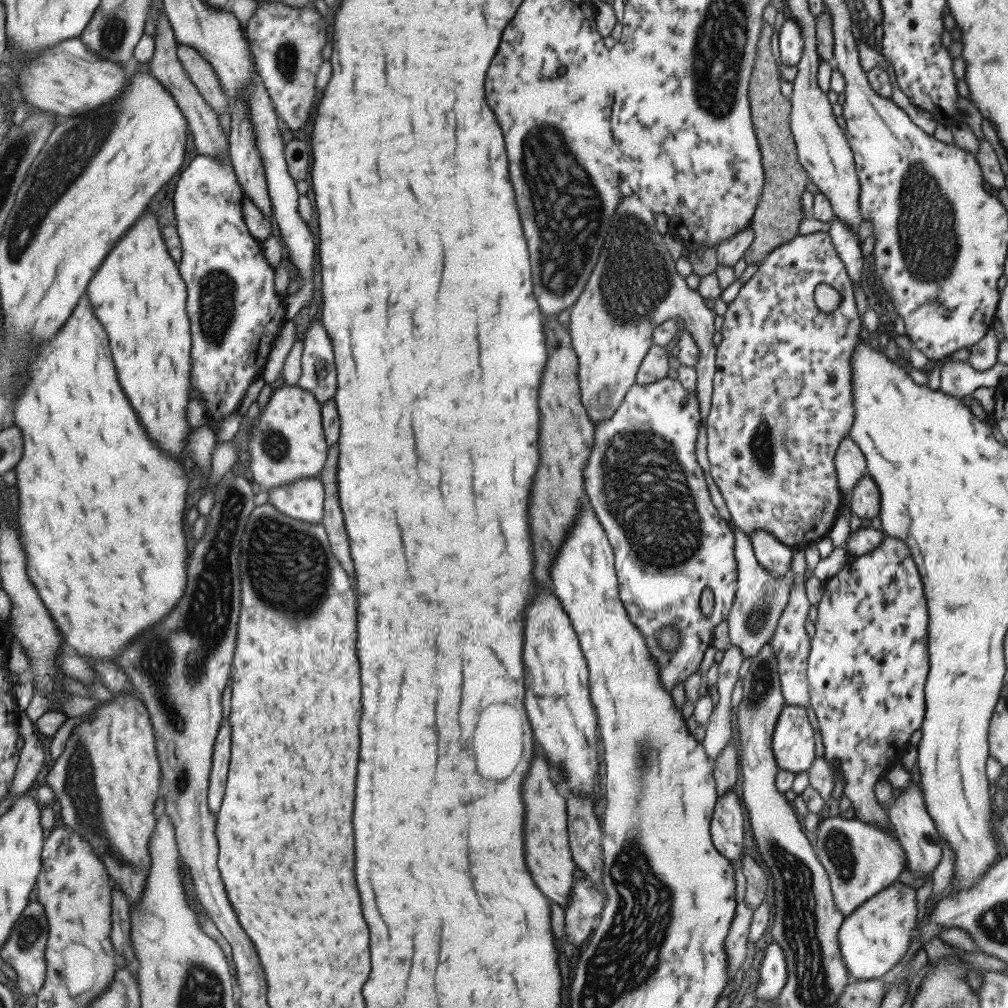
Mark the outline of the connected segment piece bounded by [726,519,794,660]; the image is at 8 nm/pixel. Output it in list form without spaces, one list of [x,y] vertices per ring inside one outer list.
[[[731,519],[728,520],[728,527],[734,538],[732,553],[736,562],[736,591],[726,618],[729,644],[739,650],[743,660],[751,660],[768,643],[781,611],[789,602],[794,572],[787,569],[780,579],[774,577],[754,557],[748,536]]]

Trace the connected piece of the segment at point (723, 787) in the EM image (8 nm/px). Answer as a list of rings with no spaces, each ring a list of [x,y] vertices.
[[[732,739],[728,740],[726,747],[719,753],[714,761],[713,779],[715,780],[716,796],[721,796],[737,783],[738,770],[738,748]]]

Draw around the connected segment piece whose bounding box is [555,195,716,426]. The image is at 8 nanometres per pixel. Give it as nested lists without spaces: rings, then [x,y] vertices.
[[[635,195],[621,198],[621,200],[619,200],[619,204],[617,204],[617,208],[615,208],[615,211],[613,211],[611,216],[611,224],[609,224],[609,228],[607,228],[607,232],[605,232],[605,240],[603,240],[603,245],[601,247],[600,253],[598,254],[597,262],[592,268],[592,271],[590,272],[590,275],[584,284],[583,290],[579,293],[575,303],[570,308],[557,313],[555,319],[564,328],[569,328],[570,341],[578,362],[578,371],[576,377],[578,378],[580,401],[591,422],[594,424],[602,421],[603,419],[608,419],[615,412],[615,409],[619,406],[621,399],[625,396],[627,389],[634,385],[635,375],[641,359],[645,356],[647,349],[653,346],[651,340],[652,328],[655,328],[655,325],[661,324],[665,320],[673,318],[679,319],[681,321],[682,327],[690,332],[690,335],[693,337],[693,340],[699,349],[698,359],[693,367],[696,370],[696,400],[698,401],[699,414],[701,423],[706,426],[706,416],[709,412],[710,398],[712,395],[712,376],[715,372],[714,354],[716,351],[716,346],[713,346],[712,343],[712,334],[715,333],[715,328],[713,326],[714,316],[715,315],[705,307],[702,296],[699,296],[699,293],[696,290],[690,289],[686,285],[684,278],[675,271],[674,261],[669,256],[667,248],[662,242],[662,236],[659,235],[659,232],[656,230],[654,223],[654,213],[649,211],[643,204],[641,204]]]

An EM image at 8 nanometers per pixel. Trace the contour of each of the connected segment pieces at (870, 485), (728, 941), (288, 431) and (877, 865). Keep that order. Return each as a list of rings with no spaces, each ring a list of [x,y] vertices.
[[[864,474],[851,490],[849,504],[850,512],[859,519],[872,519],[879,512],[879,493],[875,483],[868,474]]]
[[[744,899],[737,903],[734,908],[733,920],[727,931],[727,936],[724,936],[723,948],[726,956],[726,975],[727,986],[728,982],[738,978],[739,966],[745,958],[745,942],[748,940],[749,924],[751,924],[751,915],[753,908],[749,908]]]
[[[277,381],[269,398],[259,411],[247,438],[247,456],[251,478],[269,490],[303,477],[317,477],[326,461],[325,445],[320,417],[321,403],[306,390]]]
[[[838,814],[837,816],[822,819],[815,832],[811,835],[815,856],[819,859],[823,868],[826,868],[835,908],[842,914],[843,918],[853,912],[854,908],[864,903],[867,898],[871,898],[871,896],[881,891],[883,887],[897,881],[898,874],[904,870],[906,856],[901,843],[894,835],[892,827],[891,831],[893,833],[884,831],[877,825],[863,822],[855,816],[845,818]]]

